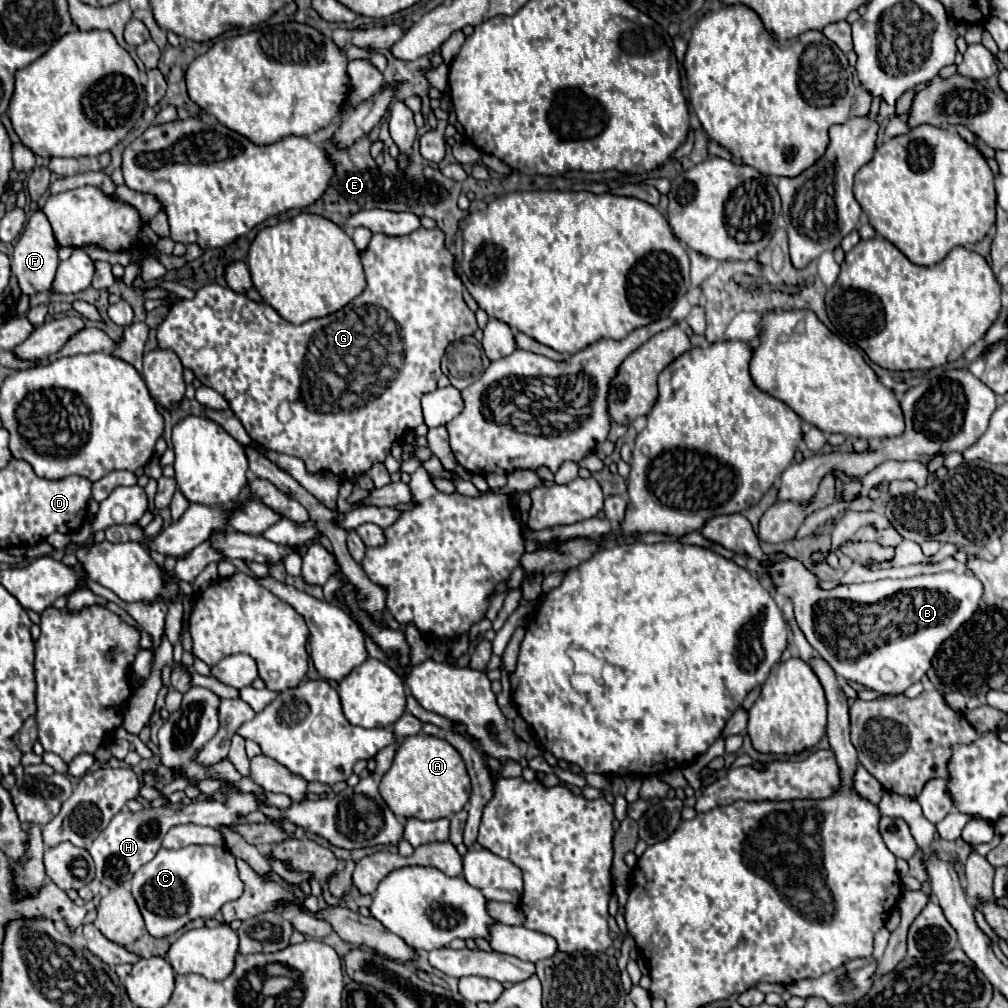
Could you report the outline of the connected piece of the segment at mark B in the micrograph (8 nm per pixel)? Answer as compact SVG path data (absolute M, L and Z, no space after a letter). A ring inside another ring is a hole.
M774 553L768 563L760 563L768 571L774 591L792 601L796 623L808 643L824 661L828 661L836 675L884 695L902 695L912 683L922 679L930 669L940 643L974 615L984 593L984 587L976 577L952 571L822 589L818 585L818 575L786 553ZM880 601L884 601L884 619L880 615L872 619L868 609L868 623L862 627L862 605ZM828 613L830 619L836 621L828 621Z

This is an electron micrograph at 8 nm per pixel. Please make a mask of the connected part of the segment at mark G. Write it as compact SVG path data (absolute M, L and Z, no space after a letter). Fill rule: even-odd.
M420 227L416 233L410 233L404 237L374 235L370 239L368 247L360 253L360 257L362 257L362 265L364 265L366 281L368 281L366 289L356 299L352 299L346 307L342 307L340 311L336 311L328 317L310 319L302 325L292 325L292 323L284 321L270 305L252 301L242 293L236 293L228 287L220 287L220 285L212 283L212 285L200 287L192 299L180 299L178 303L174 303L170 307L166 319L156 327L158 347L174 351L178 355L180 363L186 369L190 369L196 375L196 379L202 381L202 385L216 389L228 401L230 409L236 413L236 417L242 421L246 433L254 441L258 441L264 447L274 449L278 453L286 453L286 455L302 459L308 473L326 473L328 471L328 473L338 475L342 479L348 479L352 475L360 475L360 473L368 471L374 463L382 463L390 455L390 449L394 443L402 441L408 431L414 431L418 425L424 423L422 409L420 409L420 397L424 393L436 389L436 381L442 375L440 359L442 359L446 347L456 339L462 339L466 335L474 335L474 331L478 329L474 311L468 309L468 305L464 303L464 297L462 297L464 285L454 271L454 255L444 247L444 233L438 227L436 229ZM282 401L288 401L290 409L292 409L292 419L288 423L280 423L276 419L276 409Z

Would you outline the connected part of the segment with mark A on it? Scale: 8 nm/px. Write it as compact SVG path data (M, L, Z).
M412 735L396 749L394 763L380 781L380 795L396 817L420 817L422 821L430 821L450 817L464 809L470 799L470 777L460 753L448 741L432 735Z

